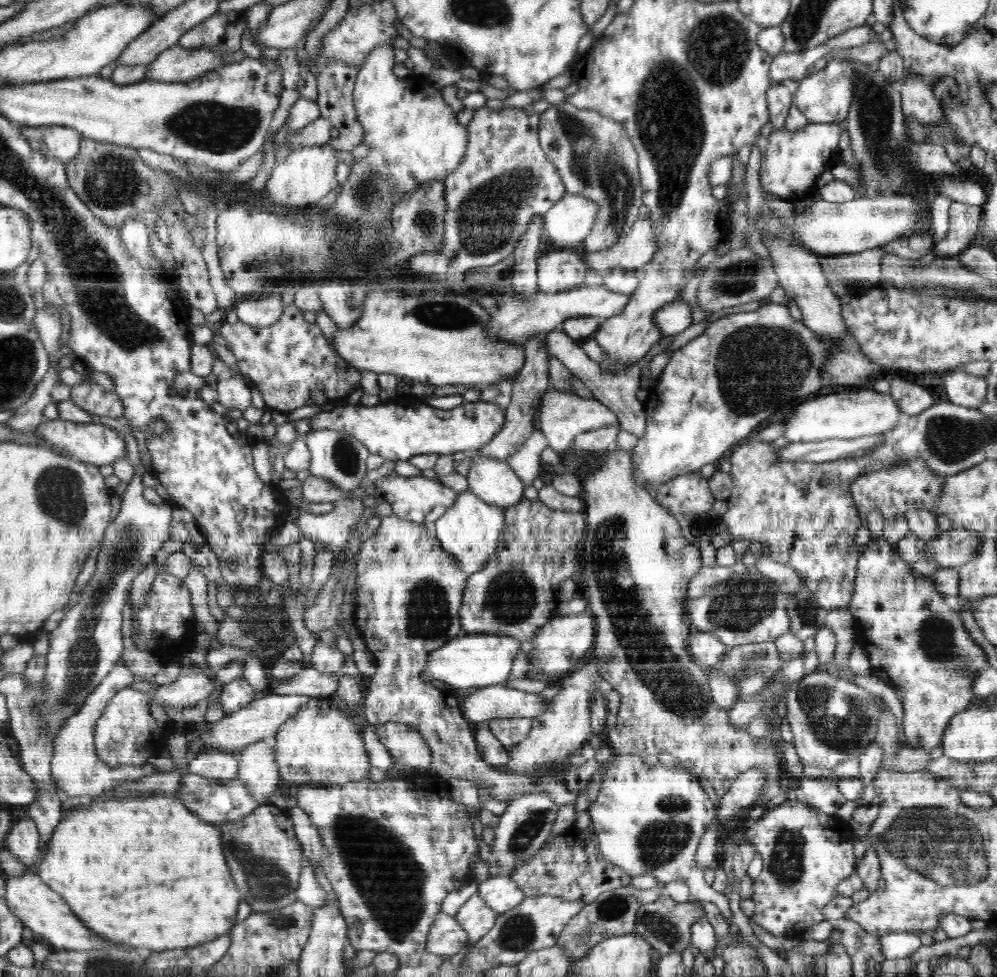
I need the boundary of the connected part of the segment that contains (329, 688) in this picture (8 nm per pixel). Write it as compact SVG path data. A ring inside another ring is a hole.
M310 664L292 678L270 685L268 693L276 695L302 694L311 698L329 698L337 692L338 684L342 678L344 678L342 671L340 674L322 674Z

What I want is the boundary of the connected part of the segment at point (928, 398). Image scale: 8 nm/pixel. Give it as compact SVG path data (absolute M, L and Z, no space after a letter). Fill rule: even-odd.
M902 378L891 380L890 395L898 403L900 412L914 416L934 404L934 398L922 385L912 384Z

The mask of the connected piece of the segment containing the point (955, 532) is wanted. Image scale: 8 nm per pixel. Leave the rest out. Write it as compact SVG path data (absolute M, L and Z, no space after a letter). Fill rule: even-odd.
M953 527L941 531L938 538L926 543L925 559L934 560L941 568L962 567L974 559L981 546L980 534L966 528Z

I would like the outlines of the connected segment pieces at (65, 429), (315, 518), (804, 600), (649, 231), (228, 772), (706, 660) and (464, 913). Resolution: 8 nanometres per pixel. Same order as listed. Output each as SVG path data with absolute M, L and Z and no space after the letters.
M62 419L45 420L34 430L34 433L44 441L45 446L52 445L68 451L71 458L76 461L98 465L99 467L106 464L112 465L116 460L126 456L126 443L123 435L108 427L104 420L92 423L74 423Z
M362 495L353 499L346 498L326 514L300 511L295 523L303 536L310 541L326 543L336 561L339 561L344 558L344 550L350 542L351 530L363 515L364 509Z
M805 584L800 592L791 596L789 602L789 618L791 632L800 640L815 638L816 634L826 627L829 610L819 606L814 592L811 592Z
M648 216L639 218L608 250L583 251L583 263L600 274L616 268L640 270L657 251L653 232L654 227Z
M210 751L199 753L187 764L187 772L206 778L232 780L238 776L239 752Z
M694 632L689 638L689 651L694 662L705 670L712 669L728 649L725 644L710 632Z
M477 891L459 908L455 918L468 933L470 942L476 943L492 930L498 916Z

